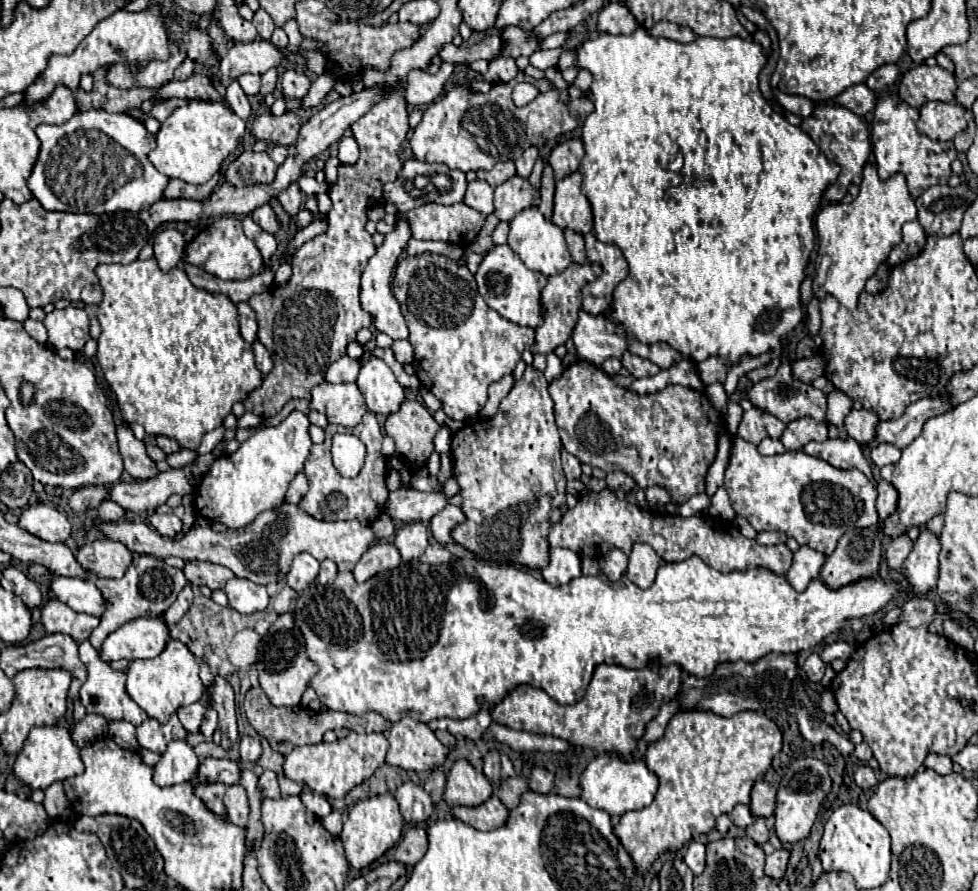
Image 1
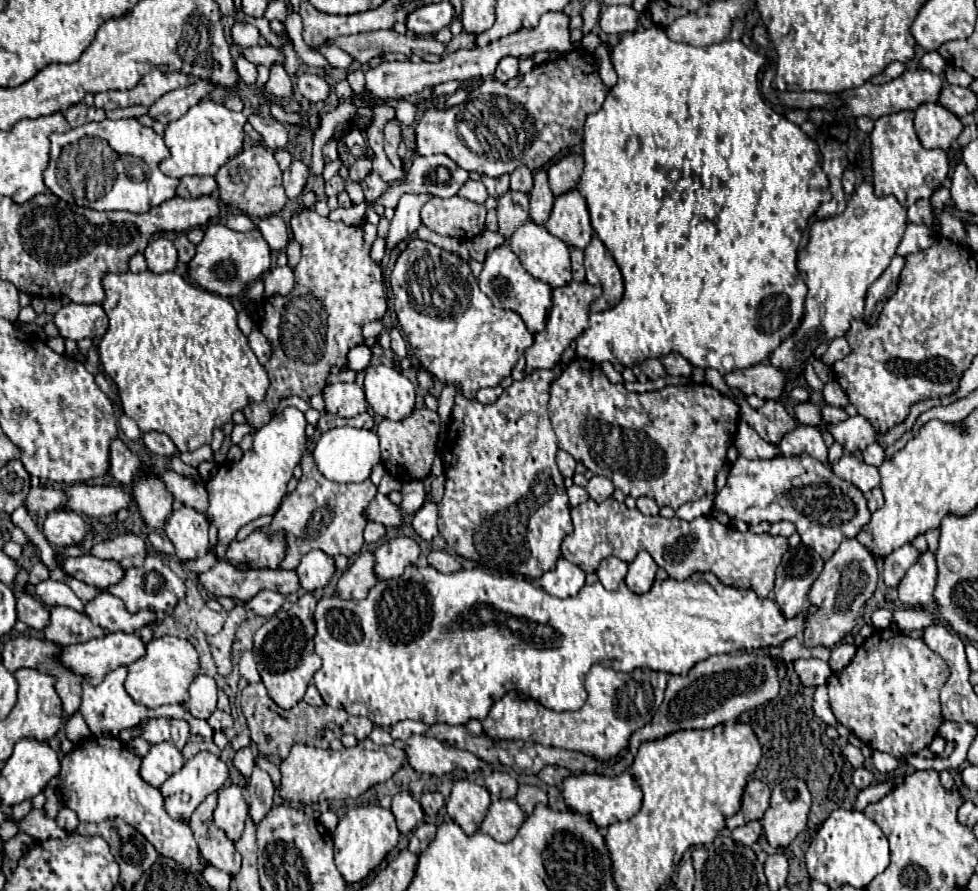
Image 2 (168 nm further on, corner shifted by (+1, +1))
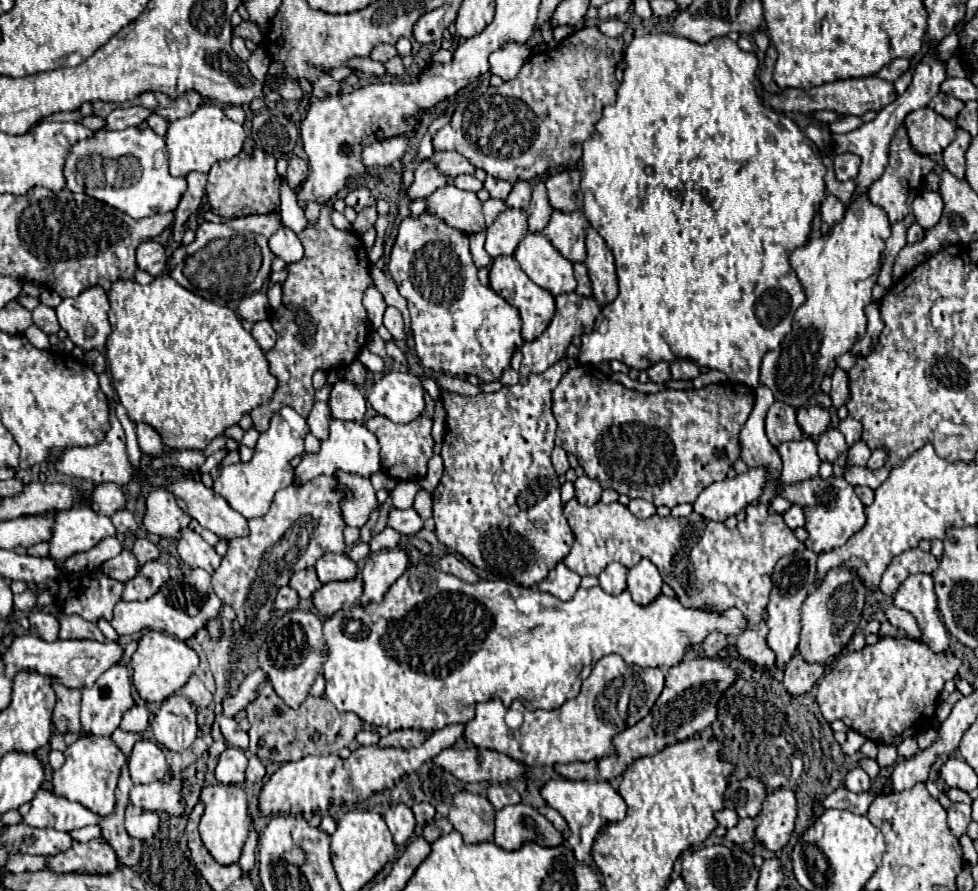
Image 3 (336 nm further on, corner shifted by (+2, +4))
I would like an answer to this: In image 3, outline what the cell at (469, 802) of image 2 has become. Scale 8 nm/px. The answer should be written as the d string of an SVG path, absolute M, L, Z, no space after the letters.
M459 792L453 798L455 808L449 808L449 822L463 836L465 844L479 844L493 840L495 808L479 794Z

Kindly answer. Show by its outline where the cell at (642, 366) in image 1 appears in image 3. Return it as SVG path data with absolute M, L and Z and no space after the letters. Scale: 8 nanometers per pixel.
M657 362L657 364L653 364L653 366L647 370L647 374L649 374L649 380L655 382L655 384L665 384L665 382L671 378L671 374L669 374L669 364L667 364L667 362Z

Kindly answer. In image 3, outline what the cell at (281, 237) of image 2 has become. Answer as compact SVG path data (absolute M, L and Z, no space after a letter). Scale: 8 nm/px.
M287 226L279 228L269 238L269 248L271 248L271 252L277 258L285 260L285 264L293 264L293 262L299 262L303 258L303 246L301 246L301 242L295 236L295 232L289 230Z

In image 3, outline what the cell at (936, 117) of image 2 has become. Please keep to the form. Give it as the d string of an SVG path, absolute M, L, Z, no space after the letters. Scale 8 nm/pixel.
M921 108L911 112L903 126L907 130L907 140L911 148L923 156L941 154L947 144L955 138L955 124L939 116L931 108Z

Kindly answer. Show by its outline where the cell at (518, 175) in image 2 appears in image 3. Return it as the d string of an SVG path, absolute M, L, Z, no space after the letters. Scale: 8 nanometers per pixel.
M517 182L513 186L513 192L509 194L509 198L505 200L505 204L509 208L519 208L519 210L525 210L527 204L531 200L531 186L527 182Z

